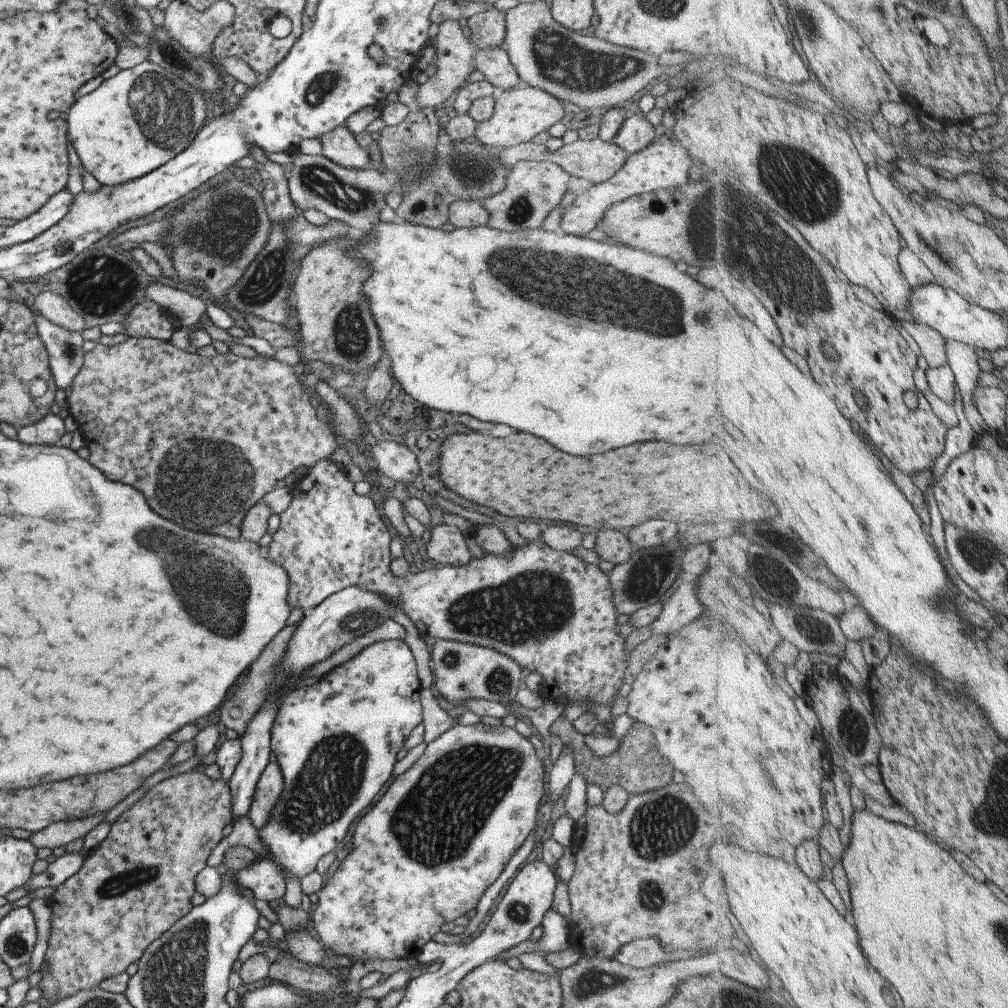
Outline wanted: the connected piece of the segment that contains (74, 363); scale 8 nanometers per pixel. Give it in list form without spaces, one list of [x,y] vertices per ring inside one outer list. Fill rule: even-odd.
[[[34,310],[34,321],[39,338],[46,346],[48,366],[57,389],[65,390],[79,372],[84,352],[81,335],[56,327]]]

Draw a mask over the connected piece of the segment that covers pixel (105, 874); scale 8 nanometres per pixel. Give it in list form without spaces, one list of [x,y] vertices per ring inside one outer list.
[[[187,771],[175,776],[163,778],[152,787],[148,788],[143,795],[111,823],[110,830],[106,837],[91,850],[84,858],[81,868],[72,874],[67,880],[61,883],[56,892],[46,901],[52,910],[51,930],[49,934],[48,946],[44,954],[47,961],[47,974],[41,972],[42,977],[37,984],[43,989],[43,999],[50,1000],[50,1004],[62,999],[63,997],[72,995],[78,990],[89,990],[97,988],[97,984],[105,978],[119,975],[131,962],[137,962],[143,951],[153,940],[155,940],[162,932],[165,932],[176,920],[179,920],[184,914],[189,912],[192,907],[189,898],[196,890],[194,889],[194,876],[205,867],[205,860],[209,856],[212,848],[217,846],[221,840],[221,830],[225,824],[231,823],[231,793],[228,784],[223,779],[209,779],[201,772]]]

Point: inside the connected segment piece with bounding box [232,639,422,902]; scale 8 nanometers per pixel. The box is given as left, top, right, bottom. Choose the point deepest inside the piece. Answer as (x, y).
(329, 775)

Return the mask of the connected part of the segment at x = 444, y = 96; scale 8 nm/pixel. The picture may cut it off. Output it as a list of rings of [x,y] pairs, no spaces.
[[[445,21],[438,25],[437,34],[434,36],[434,63],[436,72],[433,76],[423,77],[418,94],[416,95],[415,106],[440,107],[447,104],[458,92],[458,90],[467,84],[469,74],[476,70],[474,67],[474,49],[468,38],[464,35],[464,30],[459,27],[457,21]]]

